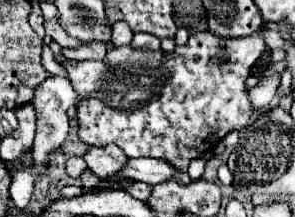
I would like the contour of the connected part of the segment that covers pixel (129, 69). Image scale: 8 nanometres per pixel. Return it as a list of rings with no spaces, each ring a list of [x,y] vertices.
[[[201,32],[201,34],[191,34],[187,44],[177,46],[173,52],[163,52],[159,50],[149,50],[149,48],[133,48],[133,46],[107,46],[107,56],[103,60],[83,60],[83,62],[75,62],[75,60],[63,60],[61,66],[67,70],[67,80],[73,84],[73,90],[77,92],[79,100],[77,100],[77,120],[79,120],[79,140],[89,144],[89,146],[107,146],[107,144],[117,144],[121,146],[121,150],[125,152],[127,158],[141,158],[141,156],[149,156],[149,158],[159,158],[165,160],[169,164],[173,164],[173,168],[177,168],[179,172],[185,172],[189,162],[195,158],[201,158],[203,152],[213,148],[213,138],[215,138],[215,146],[231,132],[231,130],[241,130],[243,126],[247,126],[247,122],[253,116],[253,104],[249,100],[249,92],[245,88],[245,80],[249,78],[249,68],[255,64],[255,60],[263,54],[265,50],[265,42],[261,38],[261,32],[255,32],[253,36],[247,38],[239,38],[239,40],[223,40],[213,36],[211,32]]]

